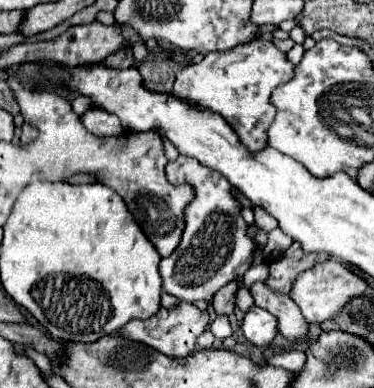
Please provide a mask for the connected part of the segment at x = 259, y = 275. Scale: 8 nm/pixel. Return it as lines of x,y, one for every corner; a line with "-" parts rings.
266,262
260,265
252,266
248,269
243,276
243,285
249,287
255,282
264,282
269,277
269,266

